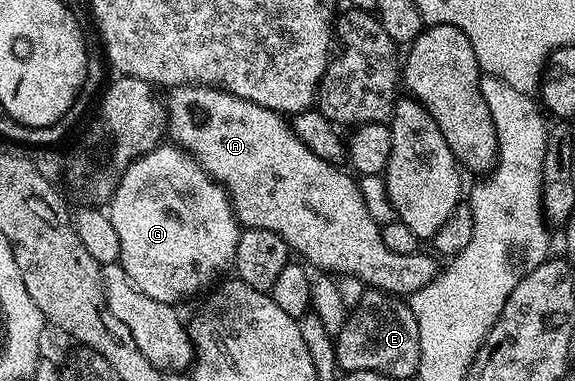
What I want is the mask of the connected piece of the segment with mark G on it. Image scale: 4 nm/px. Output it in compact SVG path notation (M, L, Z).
M171 142L160 143L143 156L126 165L119 185L114 185L109 197L109 215L113 230L121 242L118 264L137 290L157 298L157 302L178 305L179 300L199 292L223 267L235 258L241 225L231 208L231 199L203 167L186 152Z

